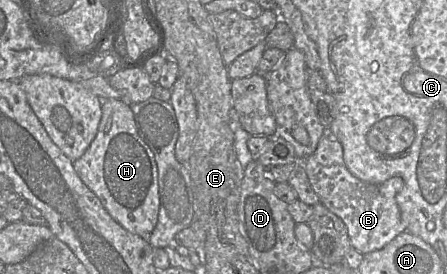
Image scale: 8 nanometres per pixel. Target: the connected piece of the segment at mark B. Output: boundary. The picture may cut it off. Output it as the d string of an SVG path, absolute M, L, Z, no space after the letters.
M328 132L321 137L314 153L304 161L304 166L320 203L343 221L352 248L361 254L383 248L397 235L406 231L396 202L396 195L404 184L401 177L391 177L381 184L358 179L345 165L341 143Z

